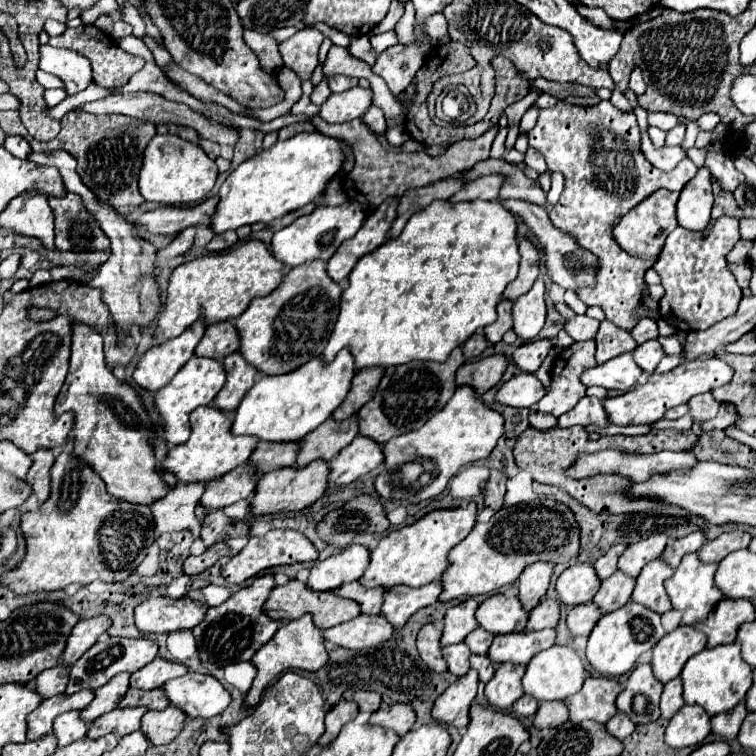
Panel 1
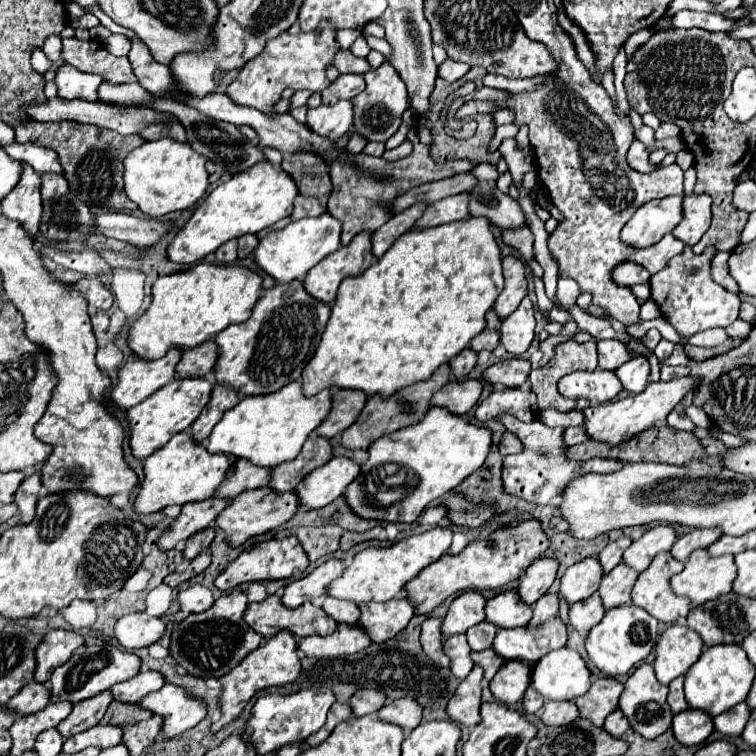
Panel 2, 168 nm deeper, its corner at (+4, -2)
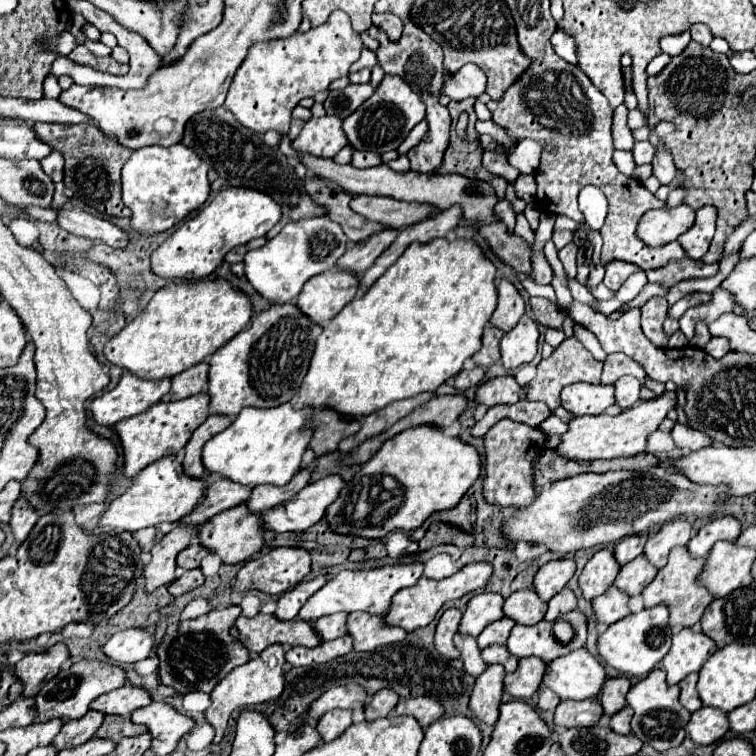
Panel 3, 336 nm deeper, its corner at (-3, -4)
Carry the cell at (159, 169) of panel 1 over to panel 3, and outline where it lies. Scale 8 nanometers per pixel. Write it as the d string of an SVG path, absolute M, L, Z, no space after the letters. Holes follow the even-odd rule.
M183 143L171 147L143 147L131 153L121 171L123 205L131 209L131 229L141 235L155 235L171 229L189 213L197 211L209 197L207 163Z

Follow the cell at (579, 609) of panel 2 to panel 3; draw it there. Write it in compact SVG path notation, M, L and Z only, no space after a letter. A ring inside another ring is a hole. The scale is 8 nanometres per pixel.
M609 587L609 591L605 591L597 599L593 599L593 611L597 615L597 621L611 625L611 623L627 617L631 613L627 603L629 603L629 595L625 591Z

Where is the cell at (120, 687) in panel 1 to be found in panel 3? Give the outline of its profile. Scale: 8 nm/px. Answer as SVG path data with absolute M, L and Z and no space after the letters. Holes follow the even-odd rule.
M89 711L83 719L75 719L71 723L63 723L61 731L55 735L55 739L51 741L51 745L57 751L67 749L67 747L83 745L89 739L93 739L93 735L99 729L101 721L103 721L103 715L99 715L99 711Z

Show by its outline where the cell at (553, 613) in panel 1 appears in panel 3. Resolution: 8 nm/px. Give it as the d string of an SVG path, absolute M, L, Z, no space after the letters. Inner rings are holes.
M565 587L563 591L559 591L559 593L549 601L549 609L547 609L545 619L547 619L547 621L555 621L559 615L563 615L563 613L567 613L567 611L573 611L575 607L577 607L577 597L575 597L575 593L573 593L569 587Z

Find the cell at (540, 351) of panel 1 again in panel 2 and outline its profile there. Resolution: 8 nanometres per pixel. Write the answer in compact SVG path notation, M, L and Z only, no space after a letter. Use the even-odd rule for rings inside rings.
M512 357L508 361L504 359L504 361L488 367L484 371L484 379L492 381L492 383L502 383L506 387L520 387L528 379L530 371L532 371L532 367L530 367L528 359Z

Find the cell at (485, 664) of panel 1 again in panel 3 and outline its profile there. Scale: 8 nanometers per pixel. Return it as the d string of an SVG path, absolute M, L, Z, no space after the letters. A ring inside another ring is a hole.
M489 645L489 647L485 647L485 649L481 651L481 657L483 657L483 661L489 663L489 665L491 665L491 663L501 663L501 665L507 669L507 673L515 671L517 665L519 665L519 659L513 657L513 655L507 651L505 645Z

